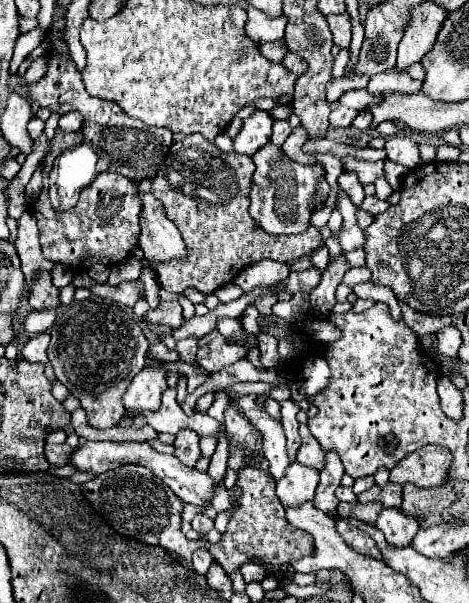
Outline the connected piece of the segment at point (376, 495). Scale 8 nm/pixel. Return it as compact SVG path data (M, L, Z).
M388 482L386 486L378 486L374 484L370 490L358 494L360 502L382 502L384 506L400 506L402 502L402 486L400 484L392 484Z

